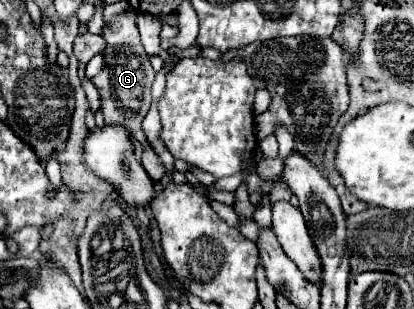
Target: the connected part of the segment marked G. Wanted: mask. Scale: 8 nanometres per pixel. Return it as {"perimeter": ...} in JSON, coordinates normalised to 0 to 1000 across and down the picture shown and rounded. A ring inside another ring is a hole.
{"perimeter":[[[278,52],[278,58],[254,71],[249,123],[258,136],[254,220],[229,252],[220,252],[220,265],[234,278],[239,304],[249,311],[254,401],[292,401],[292,408],[302,408],[326,440],[326,453],[336,453],[341,472],[345,472],[345,498],[341,498],[345,544],[355,550],[355,563],[370,583],[389,583],[399,570],[403,544],[389,531],[374,479],[365,472],[365,460],[355,453],[355,440],[341,421],[341,388],[350,382],[350,369],[360,362],[360,343],[365,343],[365,272],[374,259],[374,227],[365,220],[360,181],[355,181],[355,168],[341,149],[331,78],[326,78],[321,58]]]}

